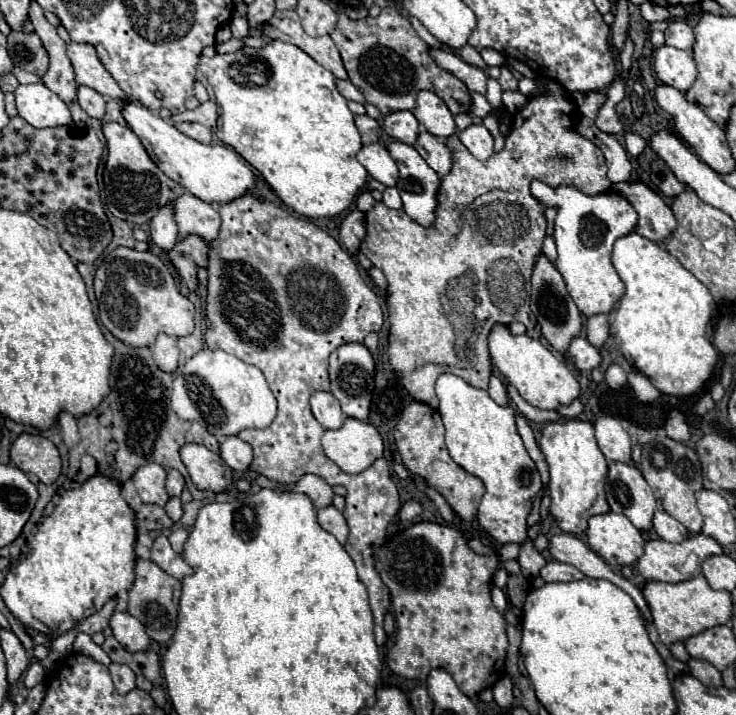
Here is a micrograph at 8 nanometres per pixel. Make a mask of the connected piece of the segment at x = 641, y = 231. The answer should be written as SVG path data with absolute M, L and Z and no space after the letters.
M618 183L614 185L616 191L624 193L626 199L638 213L636 233L650 239L650 241L664 241L672 235L676 227L676 219L672 209L664 203L664 199L648 189L642 183Z

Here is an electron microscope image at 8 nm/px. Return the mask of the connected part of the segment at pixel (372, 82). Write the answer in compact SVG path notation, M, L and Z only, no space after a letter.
M384 7L378 17L366 17L360 21L352 21L338 13L338 25L330 37L342 55L348 79L382 115L402 109L412 111L418 91L426 89L436 93L450 107L452 115L470 111L472 101L468 87L436 65L430 57L428 43L416 35L410 21L396 7Z

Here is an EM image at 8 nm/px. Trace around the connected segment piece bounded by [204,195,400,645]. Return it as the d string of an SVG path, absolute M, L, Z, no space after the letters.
M244 195L230 203L220 205L220 217L222 217L220 233L214 241L208 243L208 295L206 295L208 321L206 321L204 337L210 349L222 349L226 353L236 355L240 361L258 367L264 373L278 401L278 415L270 427L238 433L238 437L248 441L254 449L254 461L250 465L250 471L286 485L296 483L306 473L314 473L326 479L330 485L346 487L348 495L346 495L344 519L350 527L350 535L348 541L344 543L344 549L356 563L358 577L368 589L370 607L374 613L376 643L384 645L386 631L382 623L390 607L390 591L378 575L372 547L380 547L384 543L388 523L396 517L400 509L398 489L390 477L390 467L384 457L376 459L366 471L356 475L344 473L336 463L332 463L324 455L320 445L324 427L314 419L308 403L314 391L330 389L330 379L328 379L330 353L344 343L364 341L368 333L382 329L384 317L382 317L380 299L364 283L358 265L348 255L348 251L328 231L320 229L318 225L302 217L294 217L290 211L276 207L274 203L264 201L258 195Z

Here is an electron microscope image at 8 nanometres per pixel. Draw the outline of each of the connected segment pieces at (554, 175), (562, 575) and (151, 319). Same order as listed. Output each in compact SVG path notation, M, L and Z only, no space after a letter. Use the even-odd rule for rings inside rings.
M536 79L536 83L544 85L544 91L534 95L534 97L528 97L528 103L518 111L514 113L514 121L512 121L512 129L510 129L510 135L506 137L506 143L504 143L504 149L500 153L494 153L490 159L486 159L484 163L474 159L470 155L470 151L460 143L460 139L456 135L450 135L446 139L446 145L448 149L452 151L452 171L442 179L442 185L440 185L440 191L438 191L438 209L436 209L436 223L432 227L420 227L418 223L414 223L402 209L390 209L386 207L382 201L376 203L376 207L372 207L368 213L366 213L366 237L362 239L360 243L360 249L362 253L372 261L374 267L378 267L386 279L388 279L388 297L386 297L386 307L388 307L388 321L390 321L390 335L388 335L388 355L390 355L390 363L394 367L394 371L400 375L402 379L402 385L408 387L410 395L420 401L420 403L426 403L430 407L438 407L438 397L434 393L434 389L420 389L420 383L418 381L412 381L410 379L410 371L414 371L416 367L424 365L424 363L442 363L442 365L450 365L450 367L472 367L474 365L474 341L478 337L478 329L476 329L476 307L482 303L482 306L487 306L487 301L490 299L490 305L496 309L502 309L510 315L514 315L514 321L520 321L524 323L528 329L532 329L536 325L536 317L534 313L530 311L530 291L532 291L532 285L530 285L530 275L532 275L532 269L534 269L534 263L542 251L542 241L546 237L546 217L544 217L544 209L532 195L530 195L530 181L532 179L542 179L544 183L552 185L552 187L558 187L558 185L572 185L576 189L580 189L582 193L586 195L600 195L600 193L606 193L612 183L608 181L606 177L606 159L604 159L604 153L586 137L582 137L578 131L576 131L576 117L578 117L578 107L576 103L566 95L566 91L556 83L556 81L546 81L546 79ZM478 201L484 203L484 207L474 207L474 203L478 205Z
M550 561L542 567L540 577L546 583L556 583L556 581L576 581L576 579L582 579L584 575L572 565L566 565L566 563L560 563L560 561Z
M116 247L98 267L94 289L102 323L126 345L152 347L158 333L184 337L194 331L192 301L178 291L172 271L152 251L140 253L136 249Z

